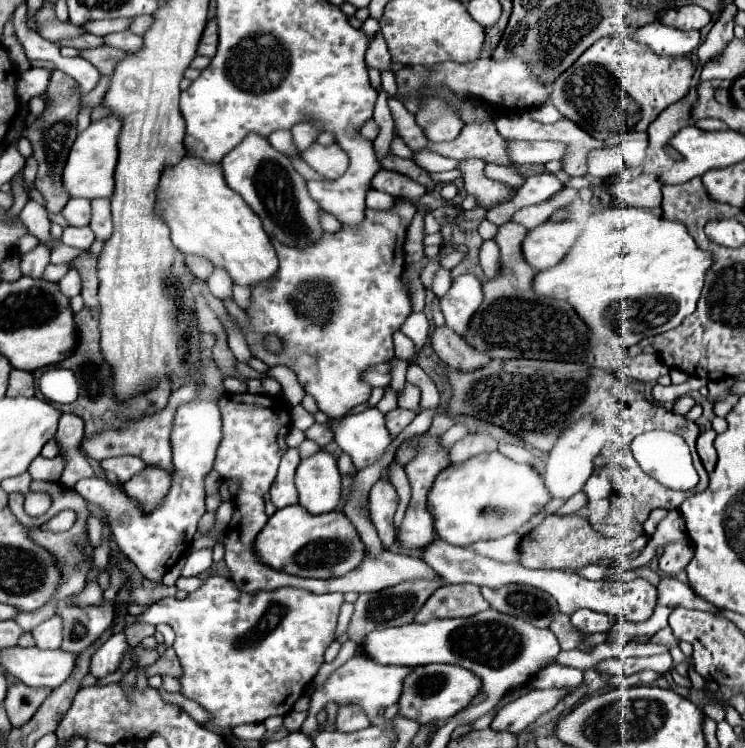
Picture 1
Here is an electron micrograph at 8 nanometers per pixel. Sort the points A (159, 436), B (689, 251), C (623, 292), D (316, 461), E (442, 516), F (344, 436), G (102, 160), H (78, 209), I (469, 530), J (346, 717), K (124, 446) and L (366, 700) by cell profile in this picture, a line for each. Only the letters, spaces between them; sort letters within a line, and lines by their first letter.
A K
B C
D
E I
F
G
H
J
L

